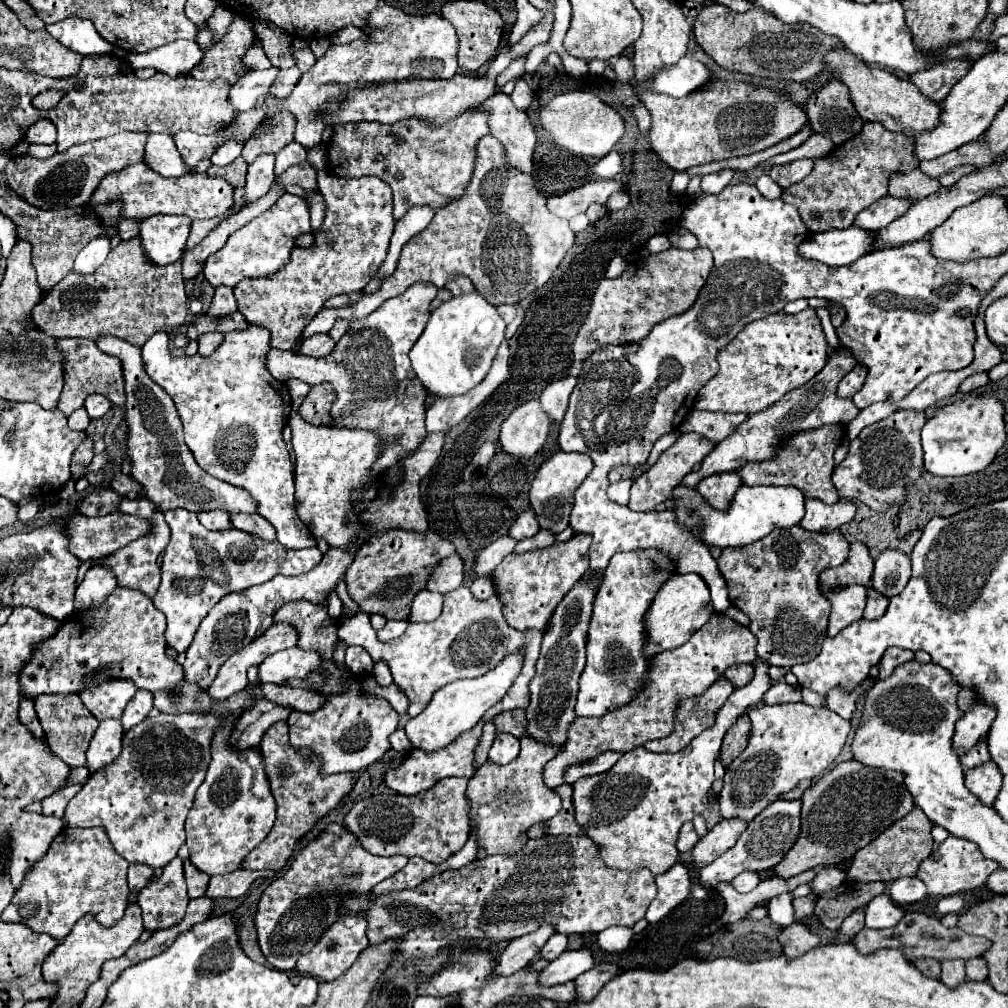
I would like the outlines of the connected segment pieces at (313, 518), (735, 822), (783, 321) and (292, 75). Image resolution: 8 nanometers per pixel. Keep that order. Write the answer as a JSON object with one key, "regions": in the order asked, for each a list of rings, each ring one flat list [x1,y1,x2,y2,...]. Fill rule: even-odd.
{"regions":[[[292,412,290,428,296,454,296,512,316,538,326,540,330,548,348,552,354,546,356,532,362,532,362,526,366,526,368,538,394,528,416,532,426,530,426,510,420,500,420,480,438,460,446,432,428,432,422,444,400,460,404,470,402,484,388,488,380,474,372,474,372,466,380,458,382,444,376,432,312,426,304,422,298,412],[358,486,362,486,362,494,354,496]],[[726,818,720,820,702,840,698,840,698,846,692,848,692,856,694,856,694,866,702,868,706,866,706,862,714,860,716,856,724,854,726,850,730,850,738,836,746,830,748,822,742,818]],[[814,308,798,314,778,312,748,324,720,350,718,374,698,392,696,410,756,414,778,402,784,394,804,386,828,360,828,342]],[[296,66,294,68,288,68,288,70,280,70,278,72,278,78,274,80,274,84,270,86,270,92,266,96,274,96,278,100,288,98,292,94,294,86,298,84,300,76,302,76,302,72]]]}

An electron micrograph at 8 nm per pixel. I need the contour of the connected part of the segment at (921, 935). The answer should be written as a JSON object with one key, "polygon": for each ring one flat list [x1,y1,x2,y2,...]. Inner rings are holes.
{"polygon":[[922,912,906,914,896,926,886,928,886,930,864,928,864,930,860,930,860,934,856,934,852,938,852,942,856,944,856,948,862,954,872,954,878,948,898,948,906,954,906,958,910,962,914,962,916,958,922,958,922,956,930,956,930,958,936,958,936,960,946,960,946,958,968,960,968,958,984,954,984,950,988,950,992,946,992,942,988,938,970,936,960,928,946,928,946,926,942,926,940,920,936,920,932,916,926,916]]}

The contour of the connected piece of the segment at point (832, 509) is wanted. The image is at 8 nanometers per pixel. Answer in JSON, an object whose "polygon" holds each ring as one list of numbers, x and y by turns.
{"polygon":[[806,500,806,516,800,520,800,526,810,532,832,532,842,524,848,524,856,514,854,502,836,502,832,506,820,500]]}

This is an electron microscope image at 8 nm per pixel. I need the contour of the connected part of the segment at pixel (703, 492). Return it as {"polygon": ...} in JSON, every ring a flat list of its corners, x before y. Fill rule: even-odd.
{"polygon":[[734,472,728,474,714,474,712,478,704,478,698,486,698,494,714,508,714,510,728,510,736,490,740,488,740,478]]}

